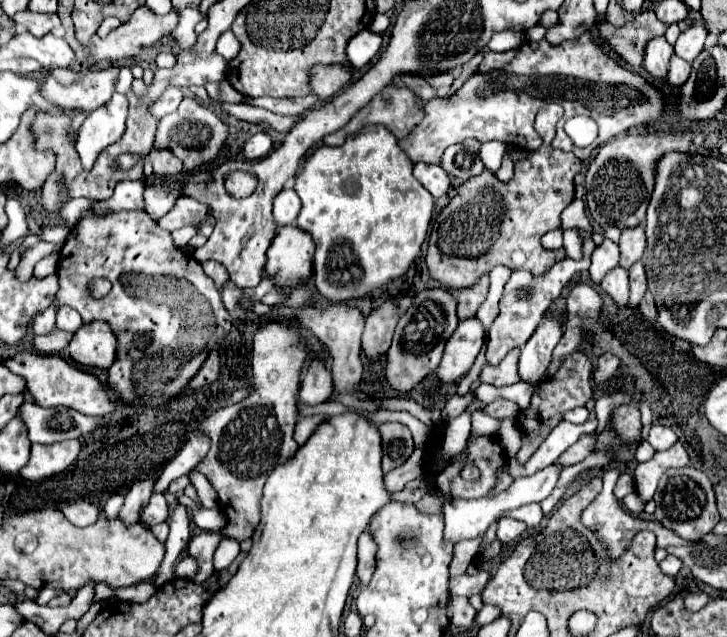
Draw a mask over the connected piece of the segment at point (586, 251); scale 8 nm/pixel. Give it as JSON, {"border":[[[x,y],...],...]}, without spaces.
{"border":[[[585,238],[583,240],[583,260],[571,260],[571,258],[565,258],[557,264],[553,264],[541,278],[535,278],[531,276],[529,272],[525,270],[515,270],[509,278],[509,282],[505,284],[505,290],[503,290],[503,298],[501,298],[501,304],[499,304],[499,318],[495,320],[495,324],[491,326],[489,330],[489,344],[487,344],[487,364],[491,366],[497,366],[505,356],[507,352],[511,352],[513,348],[521,348],[529,338],[531,334],[535,332],[535,328],[541,324],[541,318],[543,318],[543,312],[549,308],[549,304],[561,294],[563,286],[577,274],[577,272],[585,272],[589,270],[589,264],[591,264],[591,254],[595,250],[595,242],[591,238]]]}

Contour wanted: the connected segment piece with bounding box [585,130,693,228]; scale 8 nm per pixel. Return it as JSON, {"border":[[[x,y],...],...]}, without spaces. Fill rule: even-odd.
{"border":[[[693,130],[673,134],[627,134],[609,140],[599,148],[585,174],[585,202],[593,222],[601,228],[635,228],[645,220],[645,210],[655,188],[655,162],[667,152],[687,154],[693,142]]]}

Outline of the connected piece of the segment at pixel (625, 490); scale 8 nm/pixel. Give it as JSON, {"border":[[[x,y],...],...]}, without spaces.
{"border":[[[623,474],[619,480],[617,480],[617,484],[615,484],[615,496],[617,496],[617,500],[621,500],[623,496],[627,496],[629,492],[633,492],[633,478],[629,476],[629,474]]]}

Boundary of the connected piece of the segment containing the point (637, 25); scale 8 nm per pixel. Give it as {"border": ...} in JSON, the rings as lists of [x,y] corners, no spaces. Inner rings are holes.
{"border":[[[653,10],[633,14],[633,18],[621,28],[615,28],[607,22],[599,24],[599,36],[609,44],[615,54],[619,54],[619,58],[623,58],[637,72],[641,72],[645,44],[657,36],[663,36],[665,30],[667,26],[657,20]]]}

